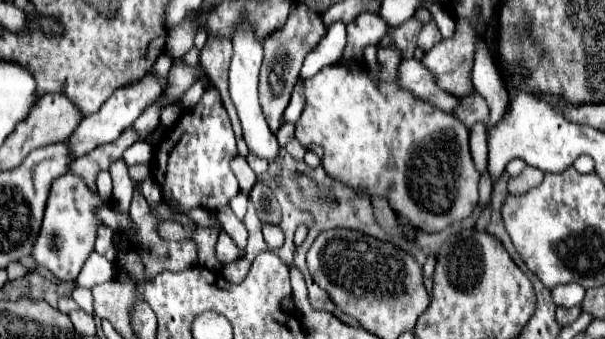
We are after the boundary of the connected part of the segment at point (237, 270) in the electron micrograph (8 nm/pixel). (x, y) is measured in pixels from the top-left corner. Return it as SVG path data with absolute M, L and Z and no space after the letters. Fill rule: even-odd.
M240 257L240 259L224 265L222 273L224 273L224 277L230 283L242 283L244 277L246 277L246 273L248 273L248 269L250 269L250 261L246 257Z

